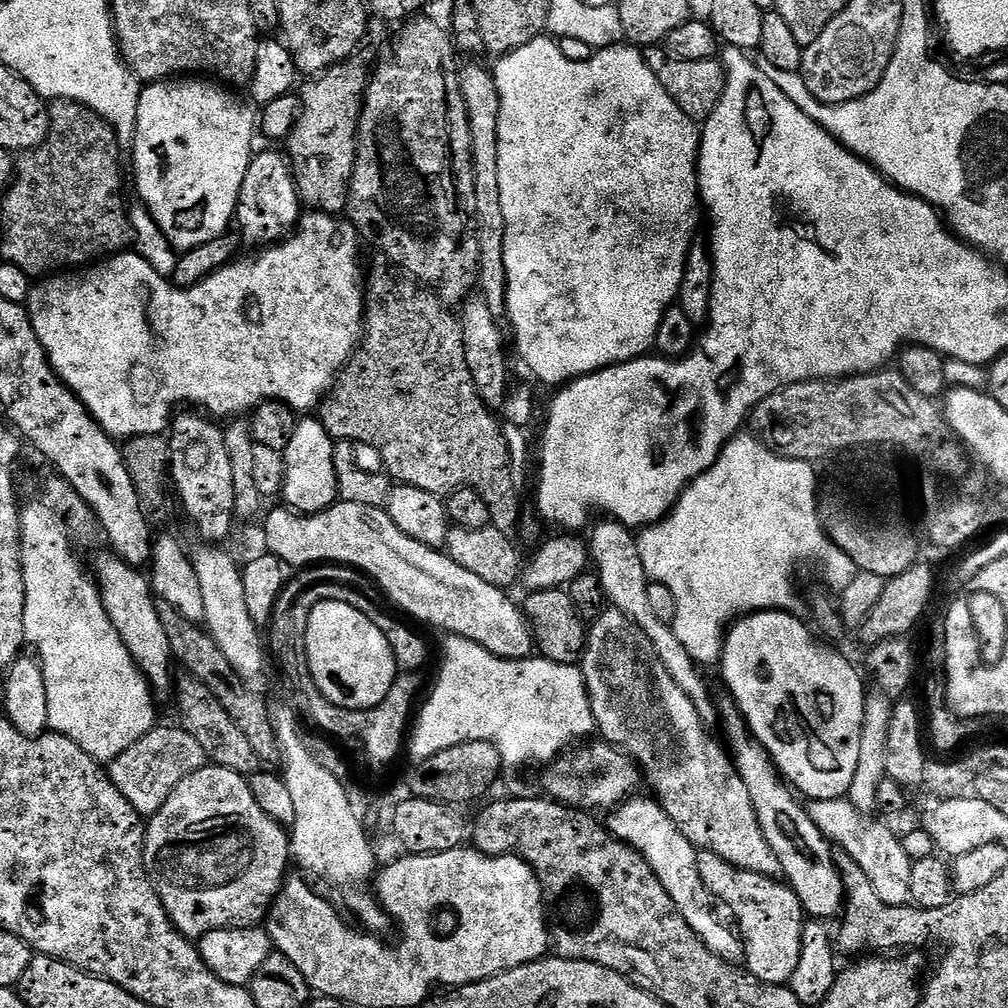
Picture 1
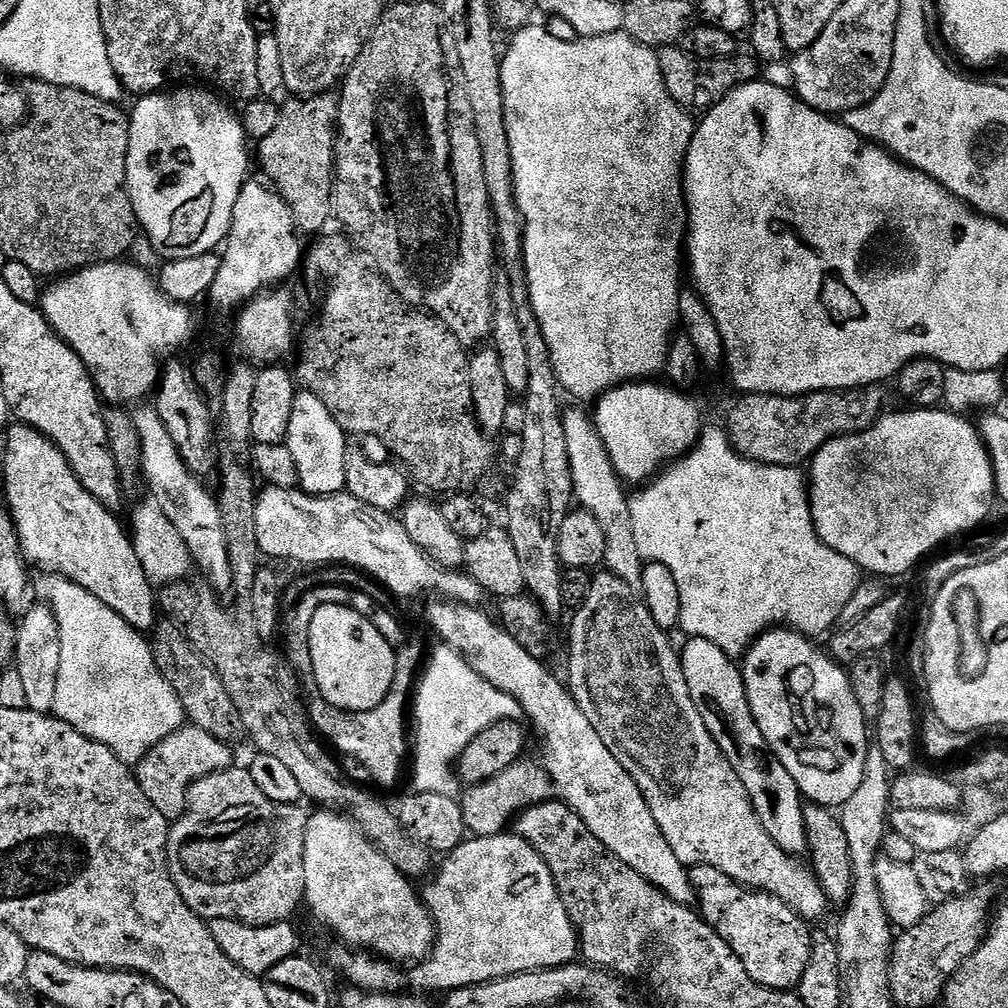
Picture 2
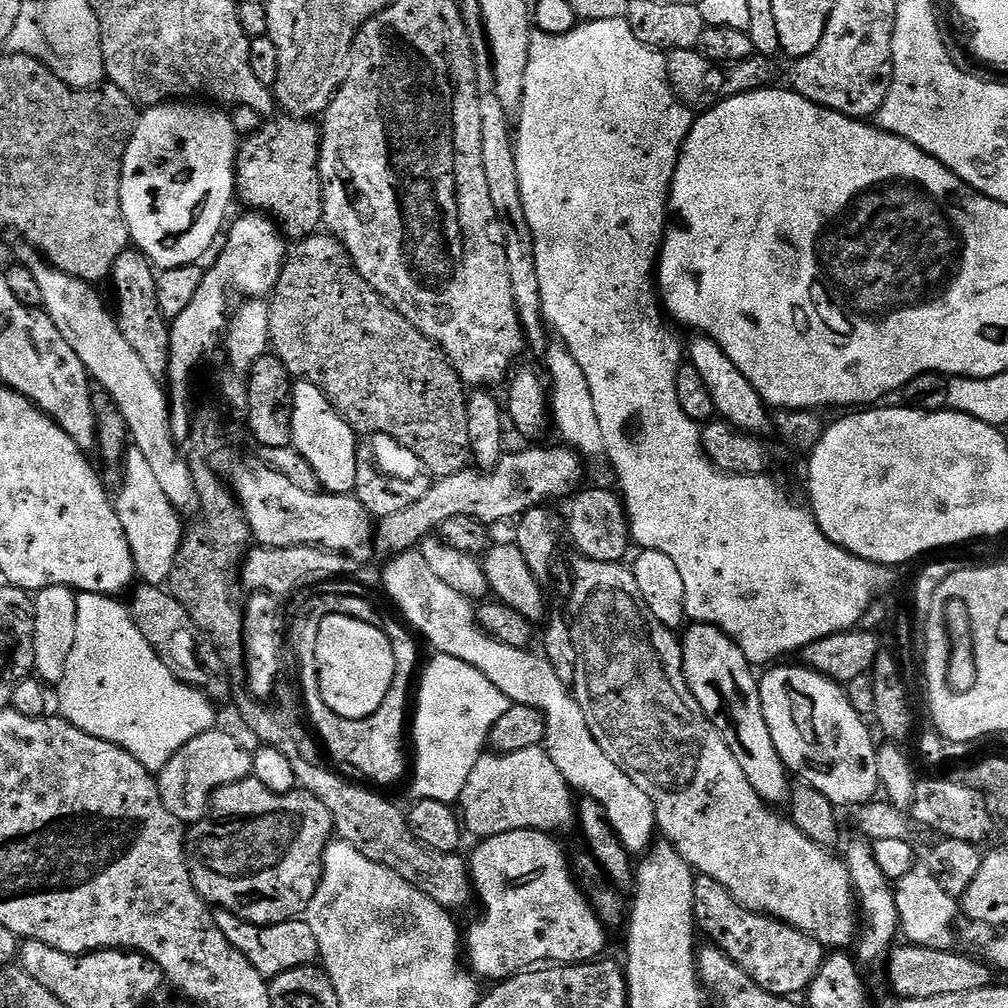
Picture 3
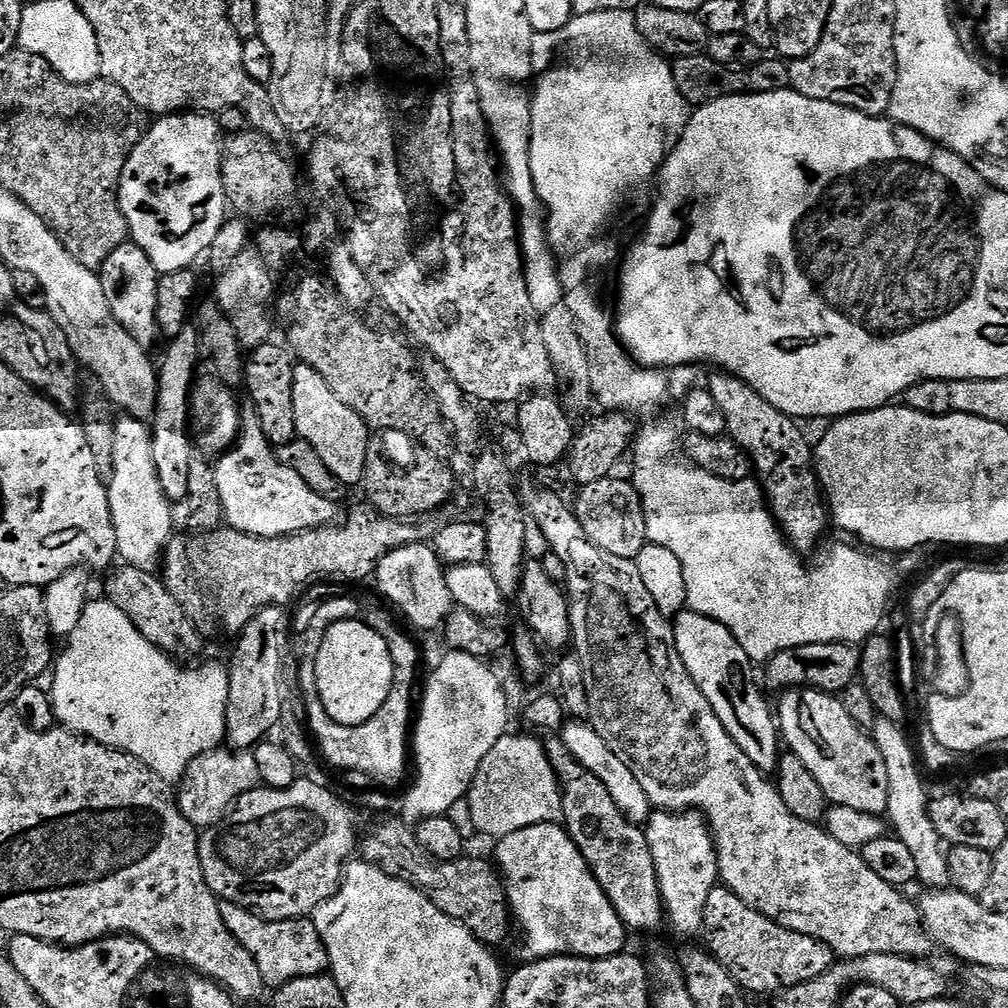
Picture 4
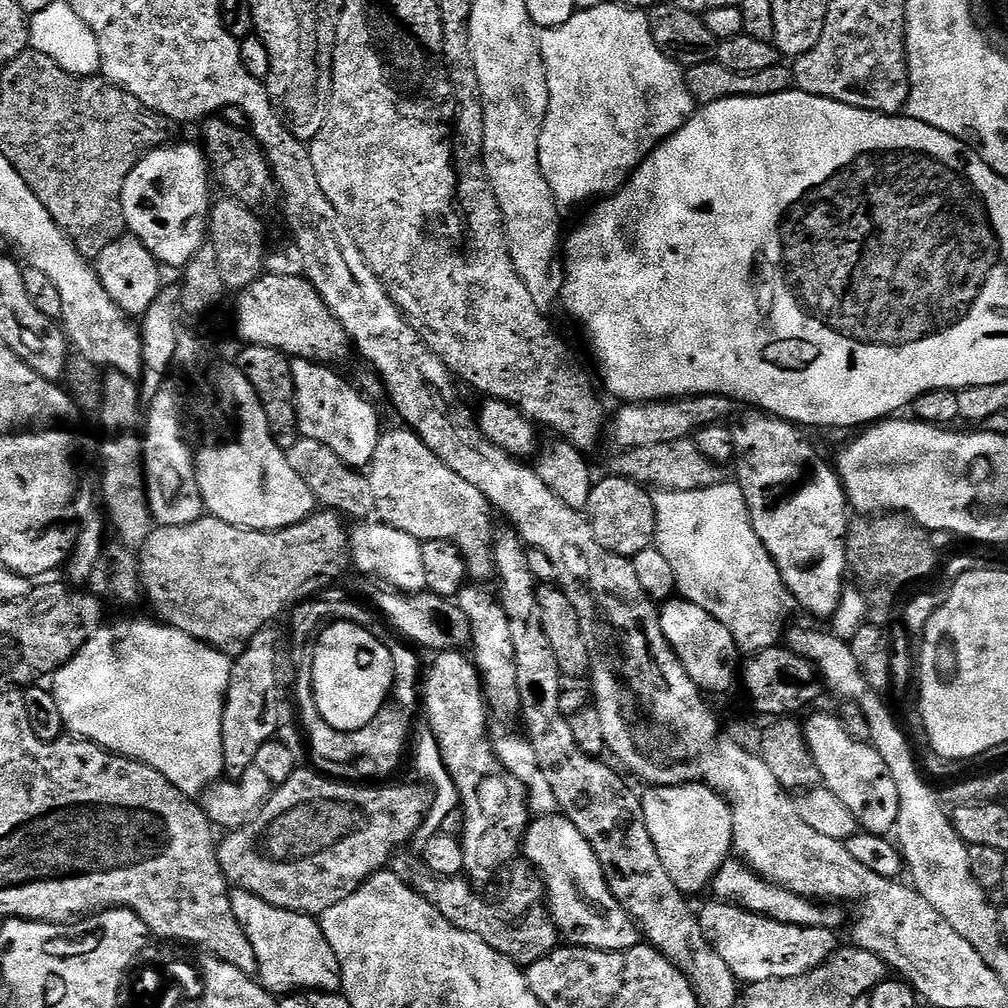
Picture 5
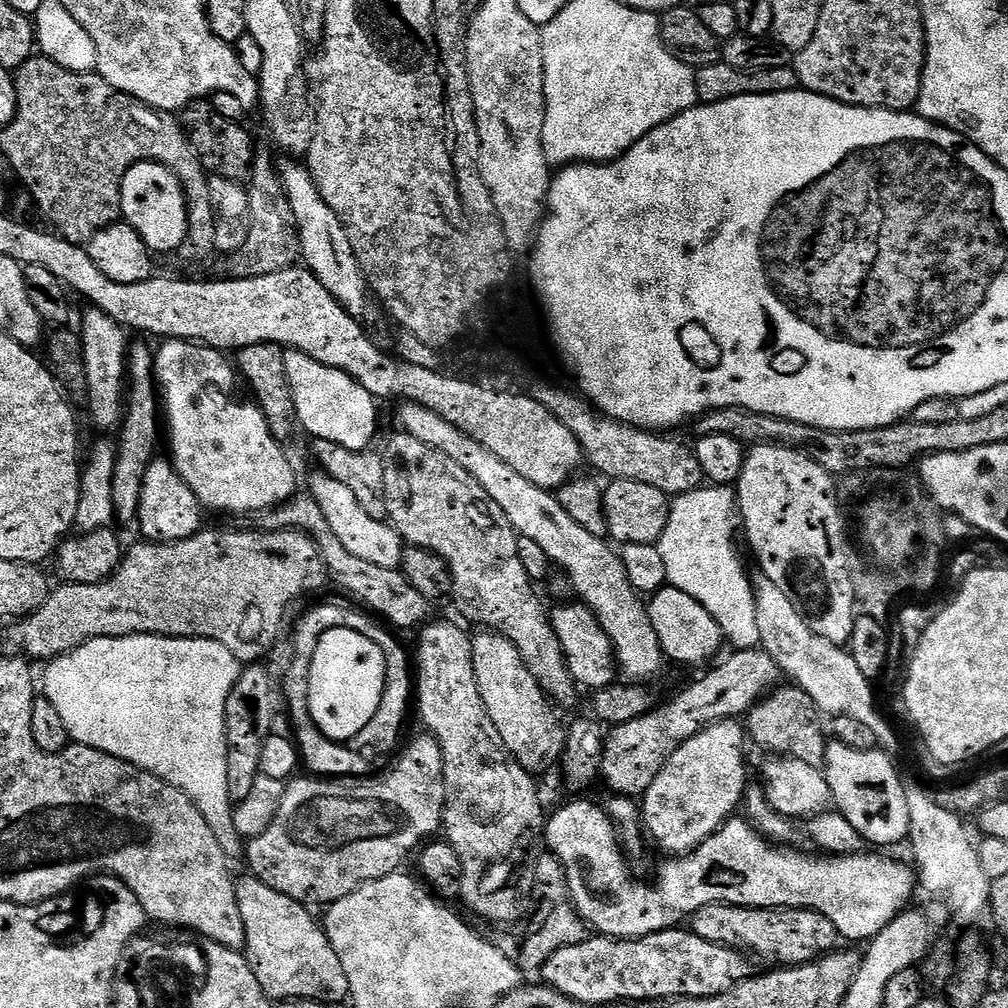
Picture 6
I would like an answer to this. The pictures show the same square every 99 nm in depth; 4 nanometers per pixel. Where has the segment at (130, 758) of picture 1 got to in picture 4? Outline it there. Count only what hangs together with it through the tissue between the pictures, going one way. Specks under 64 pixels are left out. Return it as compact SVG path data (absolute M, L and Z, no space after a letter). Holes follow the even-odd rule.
M228 746L203 752L186 770L178 785L180 809L197 830L212 828L231 813L233 804L242 794L261 787L255 751L233 750Z

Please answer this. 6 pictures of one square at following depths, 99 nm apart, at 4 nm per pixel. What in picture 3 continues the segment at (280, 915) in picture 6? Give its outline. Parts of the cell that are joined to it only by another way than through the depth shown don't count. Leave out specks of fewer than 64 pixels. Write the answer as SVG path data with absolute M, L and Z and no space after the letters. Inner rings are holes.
M216 908L212 917L214 922L218 922L218 930L226 934L228 944L246 954L250 966L254 966L254 970L258 970L258 974L266 978L286 974L286 970L307 968L317 963L320 955L318 938L314 938L314 930L310 930L307 919L297 918L261 928L259 924L248 924L242 918L238 918L238 914L225 908Z

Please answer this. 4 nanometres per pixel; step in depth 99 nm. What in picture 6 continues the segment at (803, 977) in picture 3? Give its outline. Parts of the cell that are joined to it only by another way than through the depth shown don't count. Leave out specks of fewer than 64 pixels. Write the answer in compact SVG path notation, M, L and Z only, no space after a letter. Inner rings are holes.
M711 904L693 912L690 923L690 931L698 938L753 957L773 960L776 966L811 964L827 956L840 940L834 922L812 908L743 908L733 904Z

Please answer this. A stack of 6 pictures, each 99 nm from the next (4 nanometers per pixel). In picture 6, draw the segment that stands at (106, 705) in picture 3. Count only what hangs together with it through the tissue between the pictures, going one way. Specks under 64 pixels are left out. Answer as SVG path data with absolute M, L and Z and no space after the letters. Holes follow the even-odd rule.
M173 636L94 638L90 642L78 646L73 652L65 652L63 656L57 656L45 668L48 669L44 672L44 684L42 680L42 696L43 699L50 702L50 706L54 706L54 710L58 710L68 731L69 741L76 743L77 740L80 743L77 745L83 746L85 749L102 750L114 758L122 758L158 778L170 782L170 786L182 790L182 794L186 794L186 798L190 798L190 802L194 802L194 806L198 806L198 814L202 814L202 818L206 818L206 826L210 826L214 838L218 838L218 846L222 846L222 850L229 858L245 855L246 840L245 837L238 834L238 830L234 826L232 818L234 802L230 798L230 785L226 778L226 746L228 745L226 742L226 698L230 698L230 690L234 690L234 686L238 682L242 665L239 660L234 658L234 654L230 654L230 650L226 650L226 646L222 646L222 642L174 638Z

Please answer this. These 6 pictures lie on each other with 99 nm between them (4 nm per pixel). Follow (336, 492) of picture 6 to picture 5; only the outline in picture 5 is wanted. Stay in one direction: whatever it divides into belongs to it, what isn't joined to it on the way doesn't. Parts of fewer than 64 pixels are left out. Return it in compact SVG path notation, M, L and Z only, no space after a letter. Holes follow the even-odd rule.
M360 522L350 532L350 560L364 576L377 576L381 585L398 592L419 594L426 589L426 566L422 563L421 541L383 522Z

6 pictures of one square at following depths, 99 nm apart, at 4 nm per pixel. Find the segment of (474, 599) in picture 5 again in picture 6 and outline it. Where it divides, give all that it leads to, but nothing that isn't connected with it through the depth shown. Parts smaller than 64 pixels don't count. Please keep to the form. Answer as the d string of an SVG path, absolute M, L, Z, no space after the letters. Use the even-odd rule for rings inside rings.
M480 630L477 633L472 636L472 661L482 706L486 706L486 714L490 714L490 722L494 722L508 753L533 777L540 778L543 772L555 769L560 763L564 754L565 725L560 725L557 709L540 689L534 674L530 674L514 644L497 632Z

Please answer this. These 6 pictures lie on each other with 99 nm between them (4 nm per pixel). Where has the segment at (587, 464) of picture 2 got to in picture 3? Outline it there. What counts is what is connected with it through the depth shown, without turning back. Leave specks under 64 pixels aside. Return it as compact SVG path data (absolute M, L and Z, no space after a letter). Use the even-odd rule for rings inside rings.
M552 342L548 345L546 353L548 359L548 374L552 378L550 380L550 412L554 419L554 426L560 430L560 436L567 447L580 453L581 457L605 455L604 439L602 438L602 426L598 422L598 413L594 411L594 398L590 394L590 382L586 380L586 374L582 372L582 366L578 364L574 358L574 354L570 354L568 347L559 342Z

